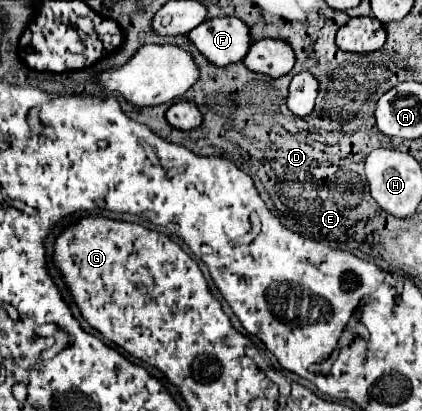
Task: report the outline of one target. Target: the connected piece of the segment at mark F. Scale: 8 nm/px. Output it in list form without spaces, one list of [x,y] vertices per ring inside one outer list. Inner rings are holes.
[[[233,16],[209,18],[193,28],[187,38],[215,66],[227,66],[243,60],[251,44],[249,28]]]

